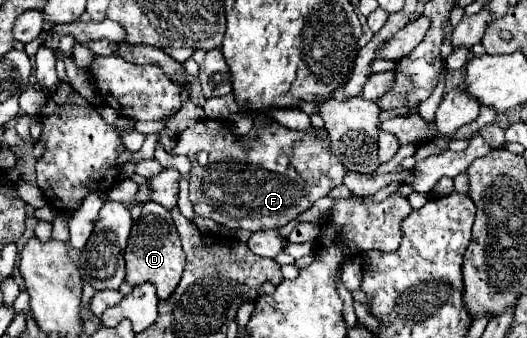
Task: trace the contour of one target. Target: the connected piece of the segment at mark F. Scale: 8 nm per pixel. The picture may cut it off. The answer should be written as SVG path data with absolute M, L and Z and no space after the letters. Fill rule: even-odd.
M255 116L253 128L247 136L237 134L221 120L203 118L177 136L177 146L173 152L183 154L193 162L189 200L195 208L195 214L203 218L211 218L217 224L223 224L231 230L245 228L251 232L259 232L259 230L273 230L285 226L287 222L295 220L301 212L309 210L317 198L327 196L331 188L339 186L347 172L345 166L339 162L339 158L331 152L331 140L327 128L311 128L305 132L297 132L277 124L269 116ZM201 150L209 152L207 166L201 166L197 162L197 152Z

